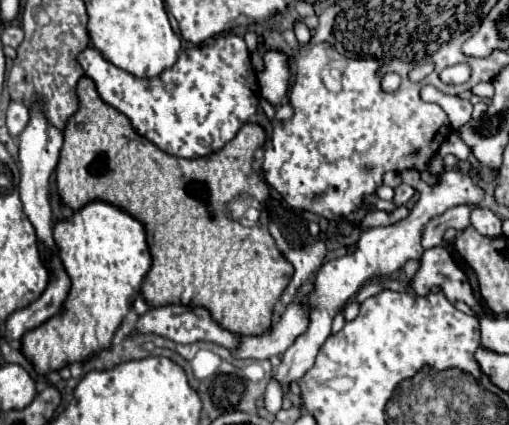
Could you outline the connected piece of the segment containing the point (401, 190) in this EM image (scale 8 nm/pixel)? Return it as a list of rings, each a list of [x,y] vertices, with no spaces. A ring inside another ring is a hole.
[[[404,183],[398,185],[394,191],[396,191],[396,195],[394,195],[394,203],[396,203],[396,205],[406,205],[406,203],[414,197],[414,193],[416,193],[414,187],[404,185]]]

